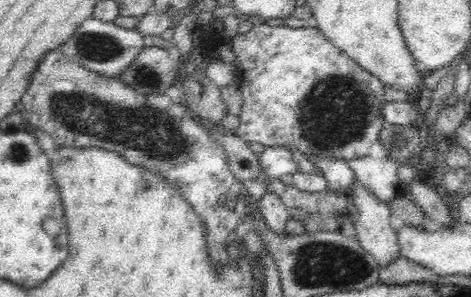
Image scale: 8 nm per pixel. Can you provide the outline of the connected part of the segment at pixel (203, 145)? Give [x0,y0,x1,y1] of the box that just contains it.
[20,46,241,270]

